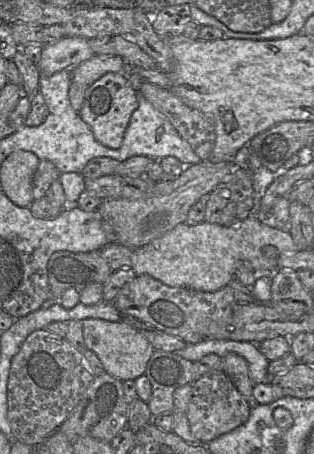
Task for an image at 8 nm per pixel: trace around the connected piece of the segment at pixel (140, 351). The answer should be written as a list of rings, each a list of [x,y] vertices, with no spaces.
[[[86,318],[81,322],[86,347],[98,356],[106,373],[121,381],[135,380],[145,374],[154,348],[142,333],[125,320],[108,321],[99,318]]]

